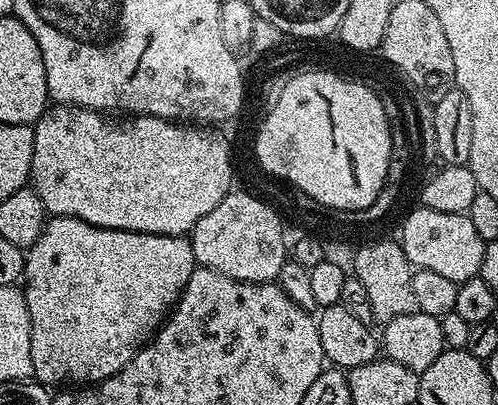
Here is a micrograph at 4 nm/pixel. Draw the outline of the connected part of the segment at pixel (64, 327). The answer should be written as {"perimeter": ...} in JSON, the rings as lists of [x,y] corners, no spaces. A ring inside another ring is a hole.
{"perimeter":[[[50,216],[45,222],[41,238],[29,246],[25,253],[25,272],[23,274],[23,292],[27,311],[31,315],[31,363],[33,377],[46,387],[69,387],[74,383],[96,383],[107,380],[135,356],[139,350],[153,340],[153,334],[161,328],[172,308],[181,298],[185,286],[189,284],[191,275],[197,265],[193,254],[193,242],[188,236],[168,237],[158,233],[132,233],[126,229],[100,229],[98,225],[87,223],[78,217]]]}

